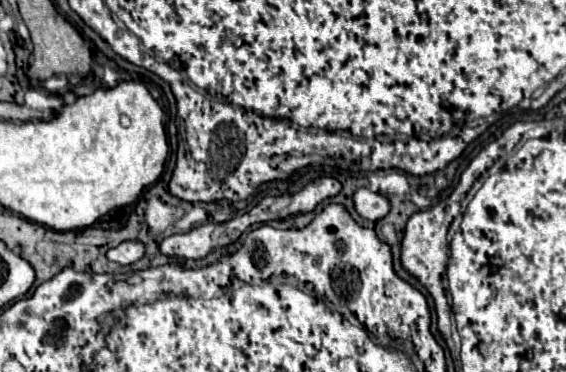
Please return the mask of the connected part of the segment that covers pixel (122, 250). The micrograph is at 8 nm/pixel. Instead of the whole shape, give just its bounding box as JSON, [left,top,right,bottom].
[108,241,146,265]

